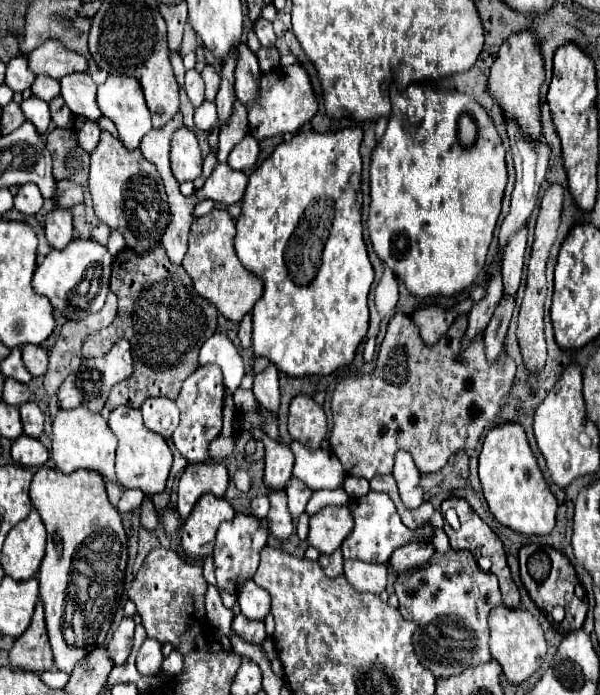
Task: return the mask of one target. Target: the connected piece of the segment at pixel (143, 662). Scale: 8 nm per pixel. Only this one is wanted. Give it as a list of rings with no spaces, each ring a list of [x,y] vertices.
[[[145,639],[145,643],[141,645],[139,653],[137,653],[137,671],[143,677],[155,677],[159,675],[161,667],[163,667],[163,653],[161,653],[161,643],[153,641],[153,639]]]

